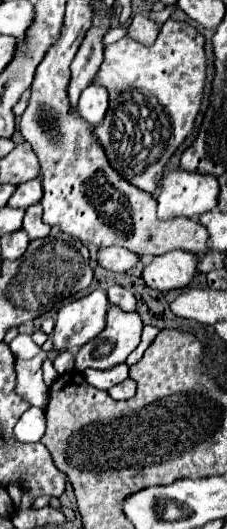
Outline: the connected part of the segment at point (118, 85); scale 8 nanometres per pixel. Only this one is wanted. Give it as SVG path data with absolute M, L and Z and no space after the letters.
M169 18L161 30L157 40L151 46L145 46L129 36L125 40L117 40L105 48L105 60L95 76L95 84L105 86L109 90L109 110L105 120L93 128L93 136L101 142L109 164L121 178L129 180L139 190L153 194L159 188L163 178L163 170L177 148L189 138L195 126L195 118L201 108L203 92L207 78L207 54L205 54L205 38L187 22L179 22Z

